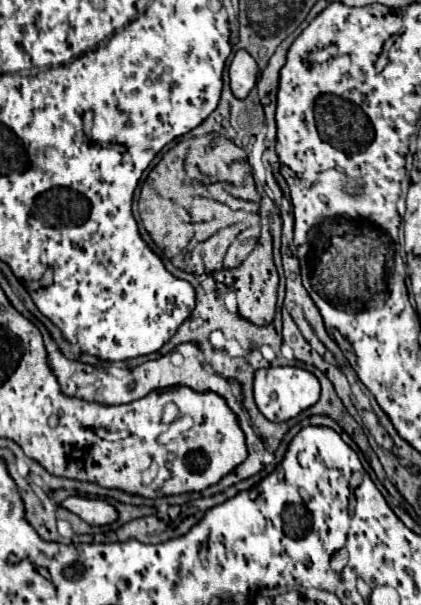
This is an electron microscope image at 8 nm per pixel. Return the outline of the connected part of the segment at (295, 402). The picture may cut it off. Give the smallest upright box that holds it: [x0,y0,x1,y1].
[253,367,321,421]

